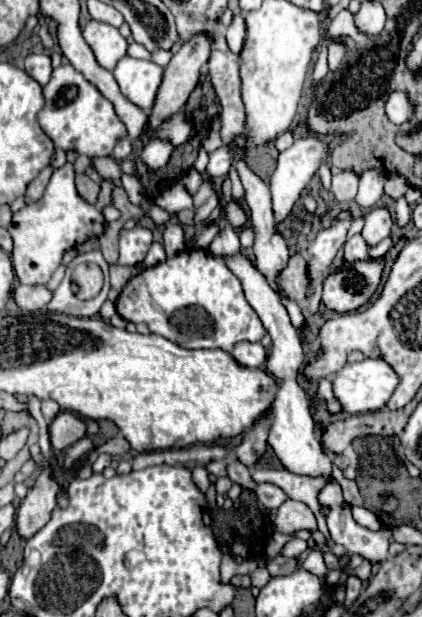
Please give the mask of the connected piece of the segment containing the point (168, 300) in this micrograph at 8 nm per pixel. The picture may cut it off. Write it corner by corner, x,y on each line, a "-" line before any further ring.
186,249
180,251
176,257
170,257
154,267
144,269
142,273
134,275
116,299
116,311
122,319
130,323
146,323
148,329
156,335
170,339
172,343
184,349
224,349
232,351
240,341
262,341
268,333
264,325
260,325
260,317
248,305
240,279
224,265
222,257
212,255
208,249

